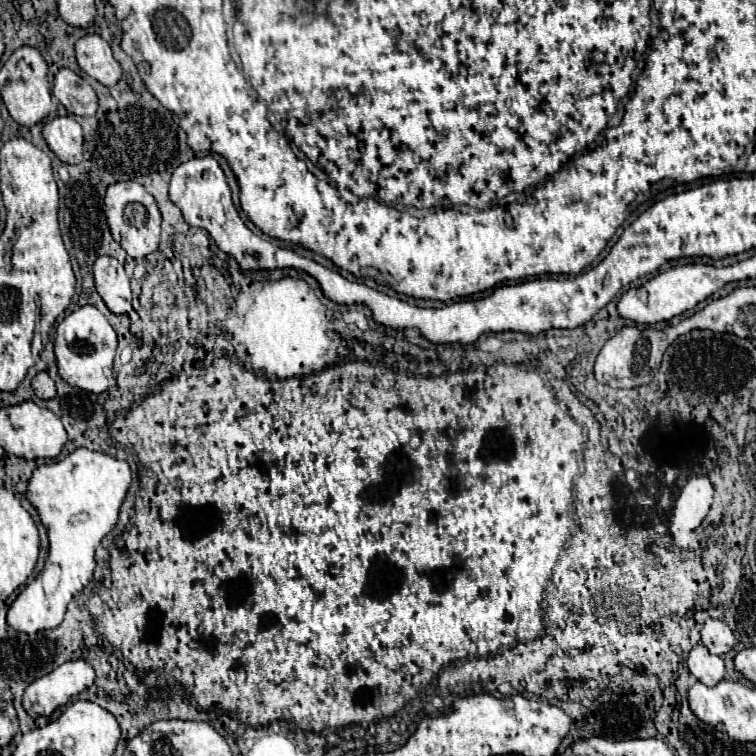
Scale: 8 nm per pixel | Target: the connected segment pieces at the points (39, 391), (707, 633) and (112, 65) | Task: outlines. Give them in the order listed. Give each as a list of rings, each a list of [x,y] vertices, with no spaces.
[[[45,371],[37,373],[33,377],[31,385],[33,385],[33,391],[35,391],[35,395],[39,399],[53,399],[55,397],[55,383],[53,383],[53,379]]]
[[[707,619],[701,629],[701,643],[713,655],[723,655],[735,647],[735,637],[723,619]]]
[[[85,35],[75,43],[75,55],[81,71],[99,83],[111,87],[121,79],[121,67],[111,55],[109,43],[99,35]]]

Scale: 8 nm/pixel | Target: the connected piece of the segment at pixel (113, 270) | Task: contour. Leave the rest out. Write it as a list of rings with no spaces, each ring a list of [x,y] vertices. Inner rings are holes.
[[[97,257],[93,265],[93,277],[95,277],[95,287],[105,305],[109,307],[111,313],[115,315],[135,315],[131,307],[131,287],[129,287],[129,277],[123,269],[123,265],[113,259],[113,257]]]

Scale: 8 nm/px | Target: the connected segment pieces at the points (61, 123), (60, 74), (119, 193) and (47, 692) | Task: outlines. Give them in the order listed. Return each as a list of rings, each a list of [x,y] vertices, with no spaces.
[[[55,117],[43,125],[43,137],[49,149],[63,163],[79,163],[83,159],[83,133],[81,125],[71,117]]]
[[[59,69],[53,79],[53,95],[73,115],[89,117],[97,111],[97,95],[91,85],[71,69]]]
[[[121,181],[107,187],[105,193],[105,217],[113,239],[135,259],[141,259],[157,249],[161,233],[161,213],[151,193],[135,181]]]
[[[83,659],[67,661],[51,673],[35,679],[23,695],[25,711],[35,717],[49,717],[57,707],[65,705],[73,695],[83,693],[95,681],[95,671]]]

